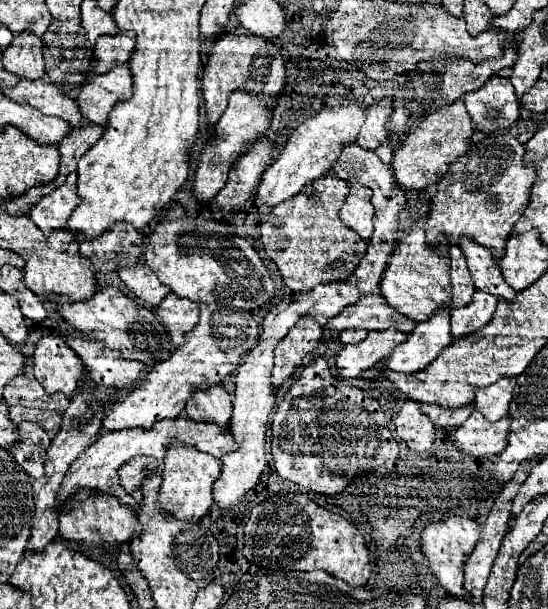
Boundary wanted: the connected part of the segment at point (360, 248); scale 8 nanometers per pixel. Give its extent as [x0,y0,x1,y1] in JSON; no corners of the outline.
[261,175,367,291]

